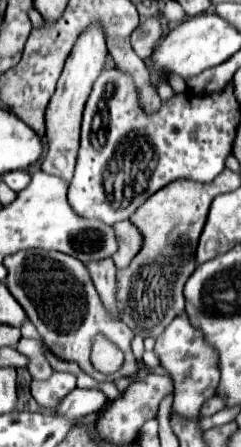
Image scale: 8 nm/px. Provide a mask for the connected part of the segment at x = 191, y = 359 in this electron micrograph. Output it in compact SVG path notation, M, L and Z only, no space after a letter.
M186 315L176 317L166 331L156 339L154 351L160 355L162 367L166 367L174 379L174 411L184 415L186 419L196 419L200 413L200 407L206 399L210 399L216 393L220 371L218 371L218 359L210 345L204 341L204 335L196 331Z

